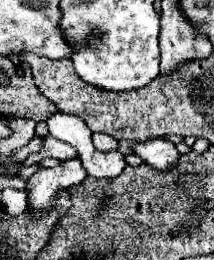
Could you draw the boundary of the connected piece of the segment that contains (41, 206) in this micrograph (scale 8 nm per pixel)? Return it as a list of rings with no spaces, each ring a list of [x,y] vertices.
[[[79,158],[63,160],[55,168],[43,168],[27,182],[27,200],[35,214],[49,208],[51,200],[57,198],[59,190],[67,190],[79,184],[85,178],[85,168],[81,166]]]

